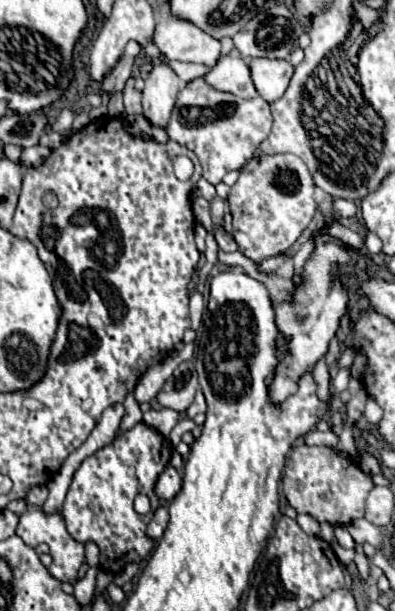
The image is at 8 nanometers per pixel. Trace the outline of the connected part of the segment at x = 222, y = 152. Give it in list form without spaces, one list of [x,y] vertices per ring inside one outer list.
[[[202,77],[184,85],[166,125],[170,139],[186,145],[198,155],[204,169],[204,179],[208,179],[212,185],[220,183],[228,171],[242,169],[244,163],[254,155],[260,141],[270,133],[270,129],[272,113],[262,97],[242,99],[232,93],[218,91],[210,87]]]

